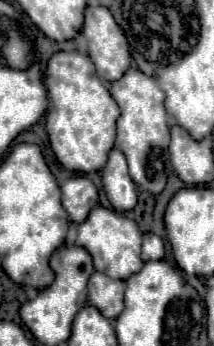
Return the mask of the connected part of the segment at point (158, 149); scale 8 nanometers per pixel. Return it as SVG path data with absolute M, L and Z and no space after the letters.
M136 66L128 68L124 78L110 84L110 94L120 106L120 118L116 126L116 148L124 150L124 156L128 158L128 168L132 174L132 180L152 194L162 192L166 186L166 178L172 172L168 144L168 114L164 110L164 92L160 90L158 82L144 72L140 72Z

